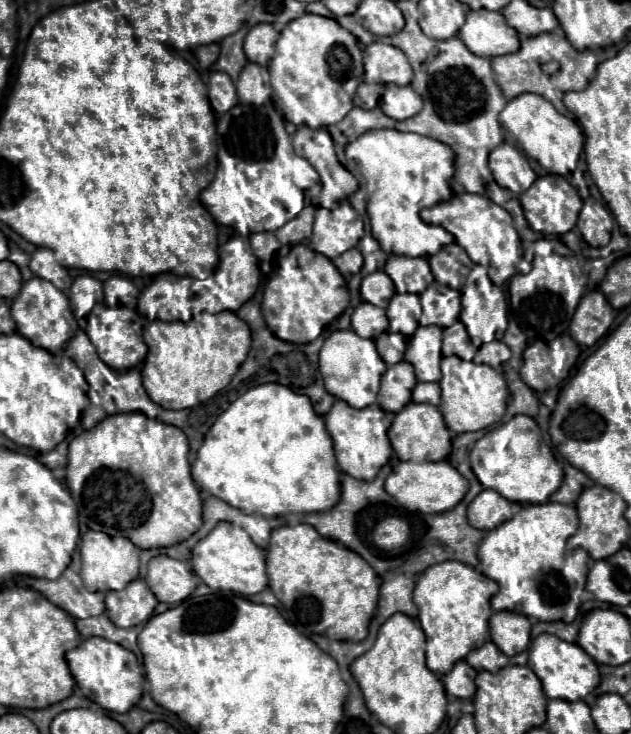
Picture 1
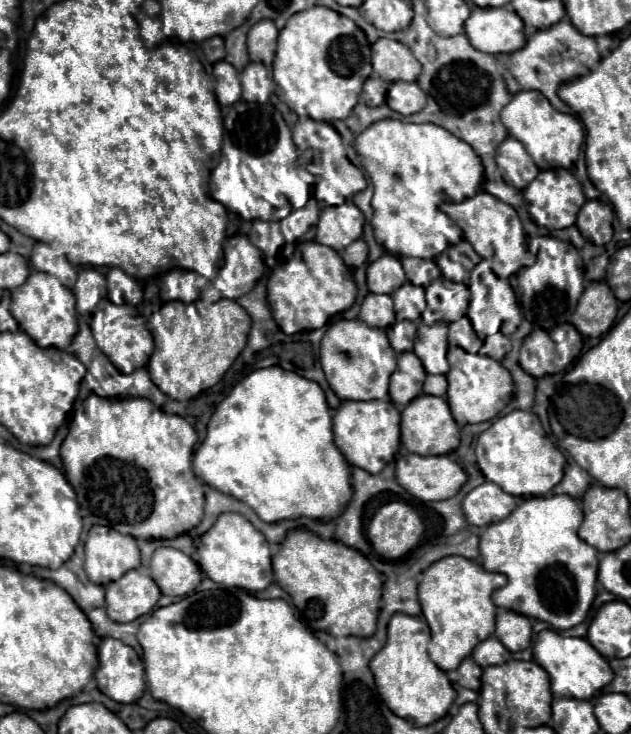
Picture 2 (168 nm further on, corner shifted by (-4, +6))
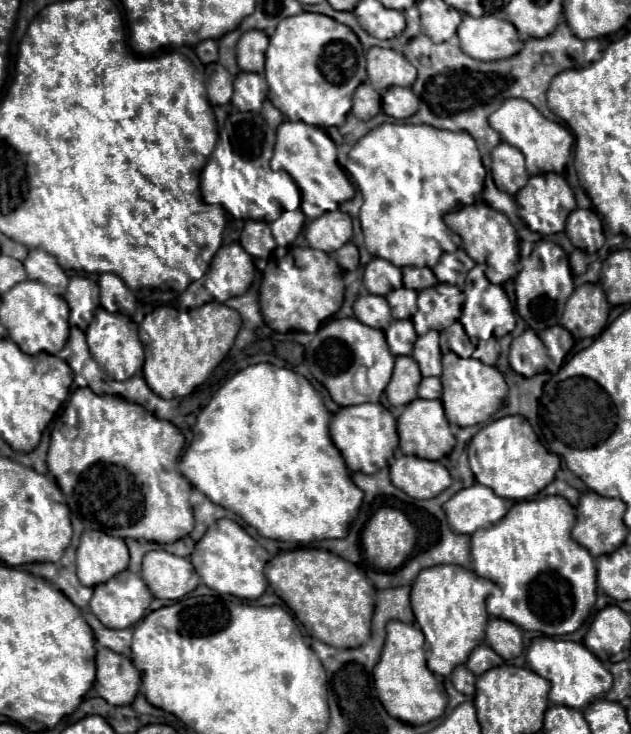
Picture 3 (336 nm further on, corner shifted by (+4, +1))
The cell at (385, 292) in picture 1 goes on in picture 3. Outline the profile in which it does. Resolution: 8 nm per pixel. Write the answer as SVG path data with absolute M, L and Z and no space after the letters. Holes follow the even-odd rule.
M375 257L363 273L363 285L373 295L387 295L393 289L403 287L401 283L401 269L391 265L389 261Z

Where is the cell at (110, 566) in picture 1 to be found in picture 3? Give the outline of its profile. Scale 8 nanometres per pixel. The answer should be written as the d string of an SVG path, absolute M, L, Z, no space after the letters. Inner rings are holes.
M85 531L77 547L77 577L85 587L109 581L129 565L129 549L123 539L103 531Z

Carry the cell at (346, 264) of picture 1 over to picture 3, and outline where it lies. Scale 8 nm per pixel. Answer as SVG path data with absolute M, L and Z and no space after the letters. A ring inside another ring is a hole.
M347 243L343 245L343 249L335 251L333 253L333 259L345 269L345 271L355 271L357 265L359 265L359 251L353 243Z

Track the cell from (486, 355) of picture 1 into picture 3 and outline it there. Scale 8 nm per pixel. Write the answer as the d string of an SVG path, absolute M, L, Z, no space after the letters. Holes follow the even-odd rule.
M491 337L491 339L487 341L479 341L475 348L475 353L473 353L473 357L479 359L479 361L483 361L483 363L487 363L487 365L495 365L499 354L499 340L495 337Z

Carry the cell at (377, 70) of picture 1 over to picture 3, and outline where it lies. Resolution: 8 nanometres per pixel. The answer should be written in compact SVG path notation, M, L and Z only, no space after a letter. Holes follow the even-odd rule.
M371 47L367 53L367 75L369 81L375 85L375 89L383 91L389 87L411 87L417 69L405 59L403 53L395 49L383 49L383 47Z

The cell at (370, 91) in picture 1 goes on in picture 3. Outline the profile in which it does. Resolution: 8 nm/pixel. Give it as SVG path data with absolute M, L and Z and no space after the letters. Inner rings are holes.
M365 81L363 85L359 85L359 89L355 89L351 113L361 121L367 121L375 117L379 111L381 111L381 95L373 89L369 81Z

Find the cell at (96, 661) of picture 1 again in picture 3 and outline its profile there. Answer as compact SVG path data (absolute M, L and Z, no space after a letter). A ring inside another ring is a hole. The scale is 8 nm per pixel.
M105 647L97 651L95 691L109 705L131 705L139 691L139 683L139 671L125 655Z

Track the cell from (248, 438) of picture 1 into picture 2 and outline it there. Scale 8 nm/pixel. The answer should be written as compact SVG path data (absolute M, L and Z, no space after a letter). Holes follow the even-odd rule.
M281 366L259 368L239 380L219 402L209 424L207 438L195 452L193 472L211 488L245 502L263 522L313 518L329 522L351 500L351 466L333 442L329 404L321 386Z

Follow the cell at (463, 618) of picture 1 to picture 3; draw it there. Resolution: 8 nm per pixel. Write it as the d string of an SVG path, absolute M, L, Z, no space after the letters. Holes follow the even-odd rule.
M435 565L423 569L411 587L411 607L415 621L425 635L427 667L441 677L447 677L457 665L463 665L485 635L487 609L485 599L493 593L495 583L477 577L473 571L459 565ZM415 591L415 601L413 601Z

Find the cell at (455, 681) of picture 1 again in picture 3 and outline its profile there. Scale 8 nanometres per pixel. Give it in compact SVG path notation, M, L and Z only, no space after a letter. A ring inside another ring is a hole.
M459 665L459 667L453 669L451 683L463 695L467 695L467 697L473 697L475 695L475 675L465 665Z

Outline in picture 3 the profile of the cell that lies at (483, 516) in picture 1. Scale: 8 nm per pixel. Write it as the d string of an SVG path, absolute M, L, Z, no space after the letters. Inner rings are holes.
M471 485L455 493L445 505L447 521L455 533L475 533L481 527L489 527L499 521L505 513L505 501L485 485Z

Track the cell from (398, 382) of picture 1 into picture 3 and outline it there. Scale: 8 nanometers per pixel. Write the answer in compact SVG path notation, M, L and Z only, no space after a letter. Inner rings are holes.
M397 357L393 377L385 389L385 395L391 405L407 405L417 399L417 387L421 383L419 367L413 357Z

